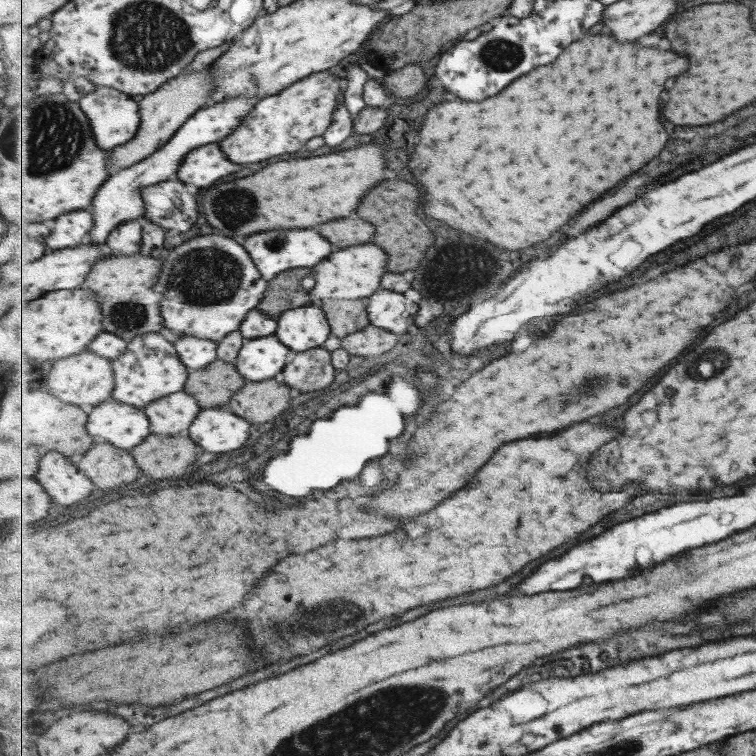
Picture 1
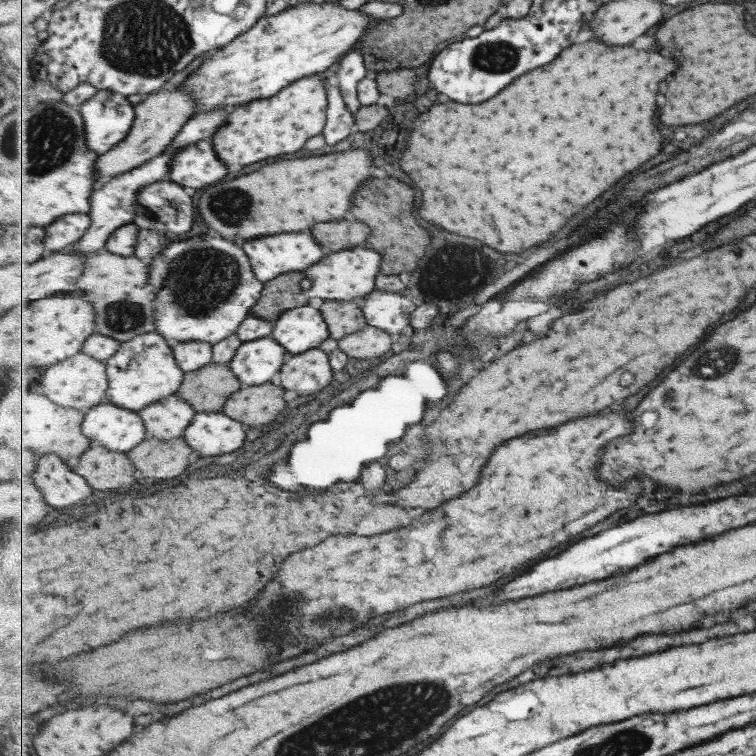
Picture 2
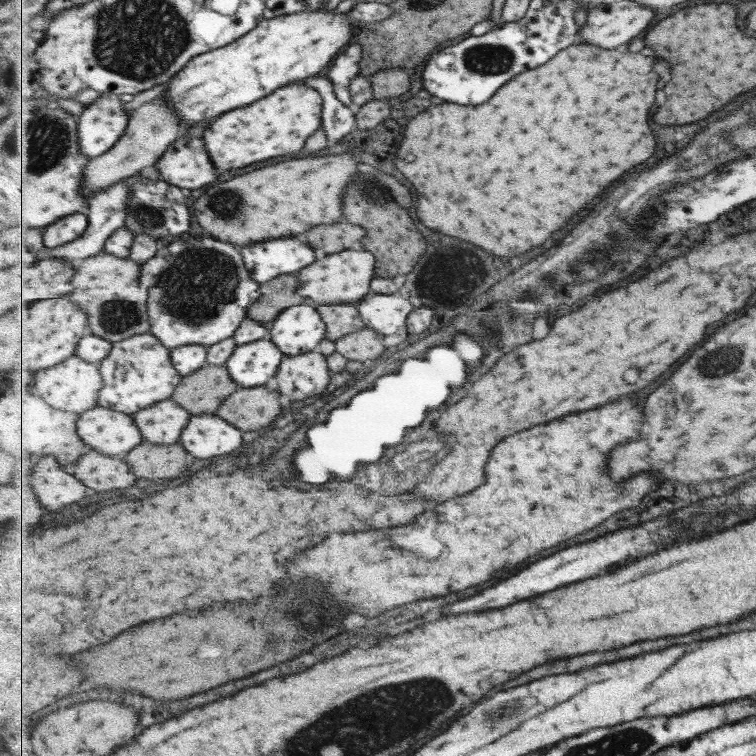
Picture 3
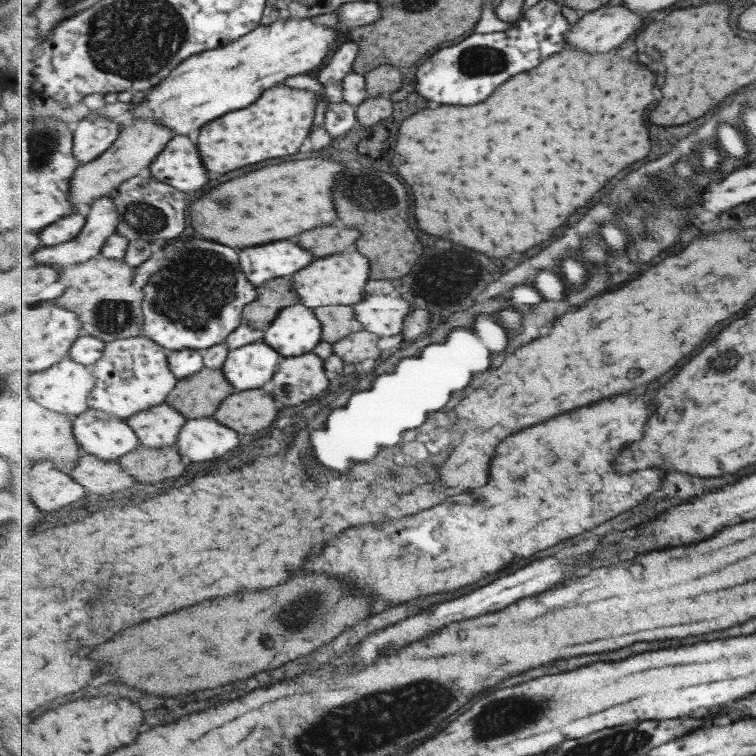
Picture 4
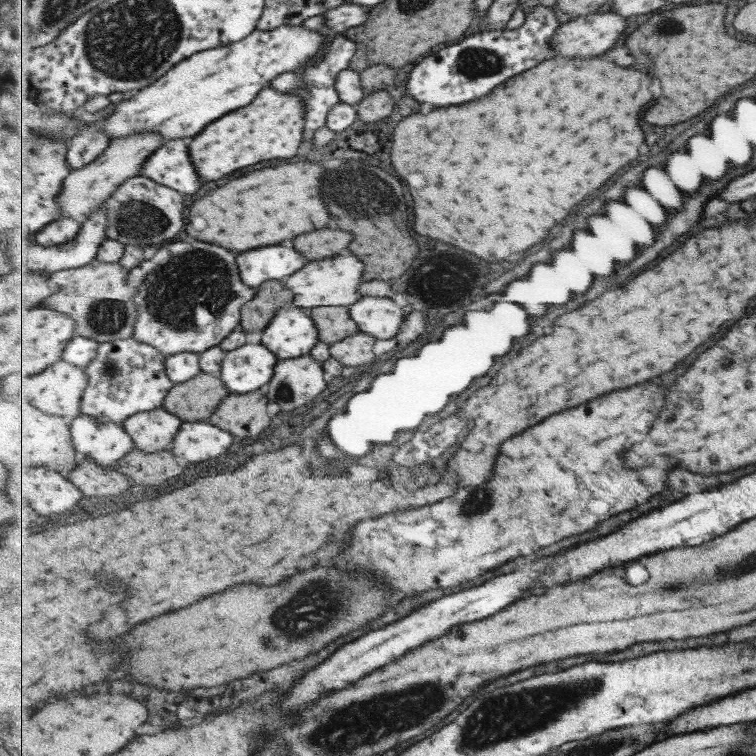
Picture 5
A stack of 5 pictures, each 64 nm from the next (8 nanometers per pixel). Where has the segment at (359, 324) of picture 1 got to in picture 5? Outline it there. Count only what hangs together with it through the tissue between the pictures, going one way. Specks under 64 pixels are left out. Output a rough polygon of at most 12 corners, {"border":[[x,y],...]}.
{"border":[[349,306],[309,313],[319,341],[332,345],[361,332]]}

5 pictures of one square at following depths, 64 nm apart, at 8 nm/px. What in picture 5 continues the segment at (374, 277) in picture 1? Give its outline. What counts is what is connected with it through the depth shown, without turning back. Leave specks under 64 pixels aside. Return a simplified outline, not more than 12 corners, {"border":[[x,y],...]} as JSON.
{"border":[[346,253],[308,262],[285,280],[291,305],[351,306],[366,263]]}

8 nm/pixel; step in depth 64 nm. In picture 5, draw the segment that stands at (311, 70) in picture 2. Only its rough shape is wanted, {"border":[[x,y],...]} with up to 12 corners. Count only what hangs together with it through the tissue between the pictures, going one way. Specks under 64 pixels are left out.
{"border":[[257,29],[116,105],[113,140],[189,141],[319,58],[323,34]]}

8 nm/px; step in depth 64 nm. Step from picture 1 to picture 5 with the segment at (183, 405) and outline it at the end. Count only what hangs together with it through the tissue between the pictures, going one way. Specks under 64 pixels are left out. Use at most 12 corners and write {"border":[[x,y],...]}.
{"border":[[162,407],[121,425],[137,449],[170,448],[182,418]]}

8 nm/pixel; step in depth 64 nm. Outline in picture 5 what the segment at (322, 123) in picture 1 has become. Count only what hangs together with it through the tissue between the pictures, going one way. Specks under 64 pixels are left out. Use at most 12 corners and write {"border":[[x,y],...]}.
{"border":[[263,89],[189,140],[211,182],[297,156],[305,97]]}

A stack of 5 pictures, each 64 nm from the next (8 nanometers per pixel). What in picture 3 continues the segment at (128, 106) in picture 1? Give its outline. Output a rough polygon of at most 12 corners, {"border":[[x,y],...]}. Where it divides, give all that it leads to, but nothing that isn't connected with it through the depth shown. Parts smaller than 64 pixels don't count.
{"border":[[118,94],[85,105],[82,153],[109,153],[129,124]]}

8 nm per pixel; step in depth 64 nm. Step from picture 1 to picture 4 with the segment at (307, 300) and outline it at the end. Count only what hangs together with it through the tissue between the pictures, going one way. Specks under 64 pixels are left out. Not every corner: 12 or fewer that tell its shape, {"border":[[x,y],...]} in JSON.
{"border":[[291,277],[259,288],[244,324],[269,329],[282,309],[301,303]]}

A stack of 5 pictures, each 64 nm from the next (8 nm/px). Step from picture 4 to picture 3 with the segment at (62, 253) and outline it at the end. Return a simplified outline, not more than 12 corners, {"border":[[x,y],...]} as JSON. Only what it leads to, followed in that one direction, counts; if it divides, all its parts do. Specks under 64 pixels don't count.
{"border":[[126,178],[89,198],[82,237],[41,258],[80,263],[97,256],[129,220]]}

